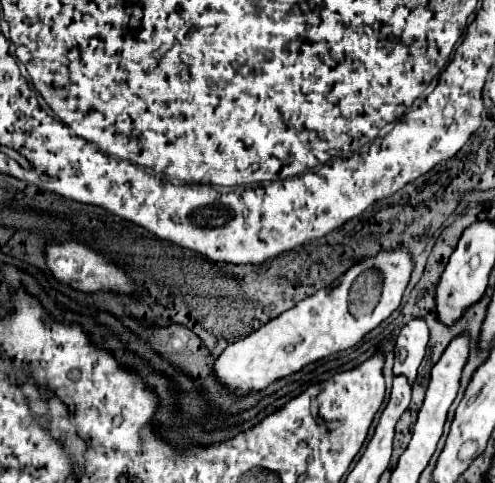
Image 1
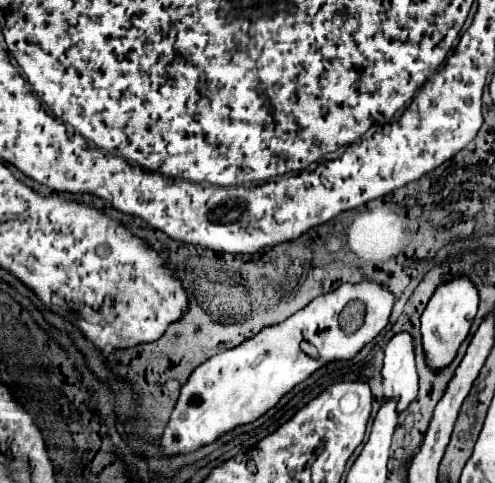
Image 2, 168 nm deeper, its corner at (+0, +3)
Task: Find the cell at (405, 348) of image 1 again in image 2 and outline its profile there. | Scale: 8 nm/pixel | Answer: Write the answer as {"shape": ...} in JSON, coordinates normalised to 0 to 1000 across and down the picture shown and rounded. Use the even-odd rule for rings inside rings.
{"shape":[[[802,687],[778,720],[774,758],[778,824],[802,820],[802,849],[818,849],[842,820],[842,766],[838,766],[838,716],[826,687]]]}

